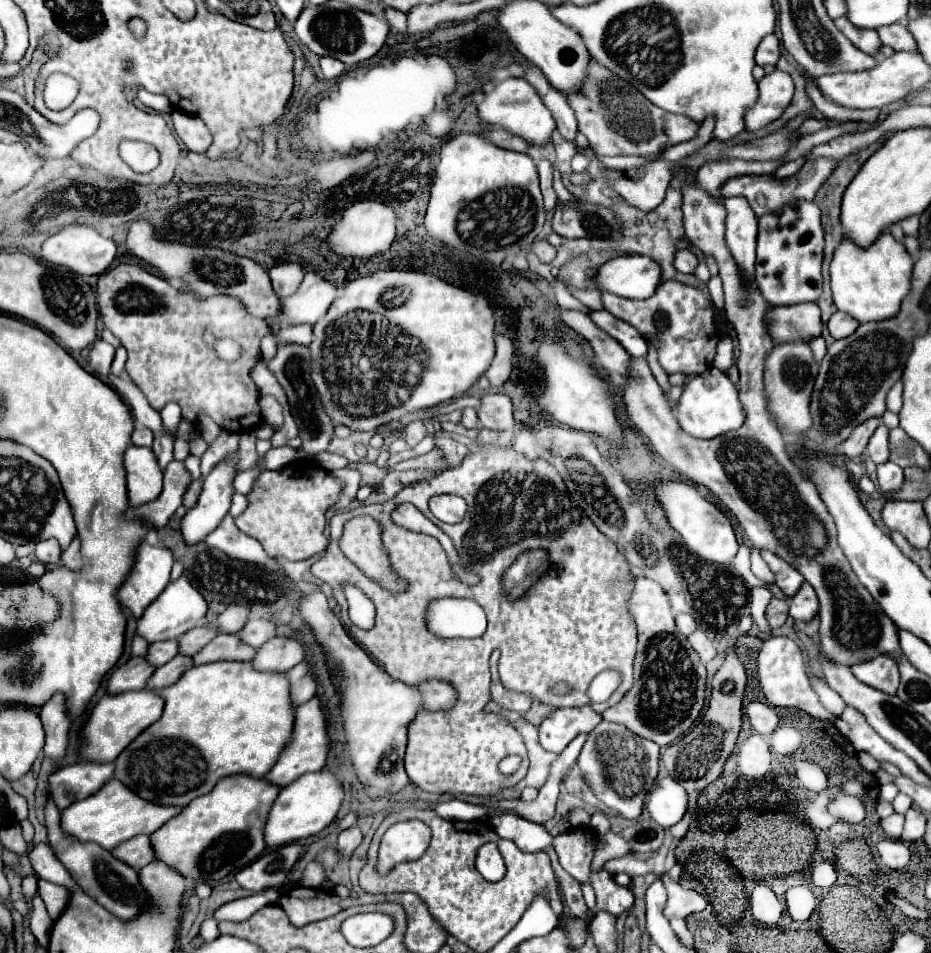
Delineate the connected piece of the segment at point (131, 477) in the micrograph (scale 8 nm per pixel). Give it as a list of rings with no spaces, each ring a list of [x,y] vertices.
[[[130,445],[124,453],[128,501],[132,507],[154,501],[162,491],[162,471],[152,449]]]

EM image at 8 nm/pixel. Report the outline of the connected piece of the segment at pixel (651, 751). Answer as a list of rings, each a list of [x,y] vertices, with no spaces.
[[[602,719],[602,723],[598,723],[598,727],[588,733],[586,743],[578,755],[578,765],[590,789],[604,805],[626,819],[638,819],[638,815],[642,815],[644,799],[658,777],[658,753],[660,747],[654,741],[634,735],[620,723]]]

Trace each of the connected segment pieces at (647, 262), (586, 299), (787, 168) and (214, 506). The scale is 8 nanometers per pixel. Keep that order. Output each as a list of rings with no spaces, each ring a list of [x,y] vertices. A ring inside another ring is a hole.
[[[620,255],[598,267],[596,285],[626,299],[646,299],[660,283],[660,267],[644,255]]]
[[[592,289],[592,291],[574,291],[572,293],[576,299],[580,299],[586,307],[590,307],[592,311],[602,311],[602,301],[600,301],[600,291],[598,289]]]
[[[802,156],[793,162],[787,162],[784,163],[782,166],[780,166],[776,172],[775,172],[775,177],[778,177],[780,179],[784,179],[786,177],[791,177],[792,175],[795,175],[805,164],[807,161],[807,156]]]
[[[230,455],[226,461],[216,465],[216,469],[204,479],[204,489],[198,497],[198,503],[182,517],[180,533],[186,545],[204,541],[206,535],[214,531],[228,513],[234,495],[234,461],[236,457]]]

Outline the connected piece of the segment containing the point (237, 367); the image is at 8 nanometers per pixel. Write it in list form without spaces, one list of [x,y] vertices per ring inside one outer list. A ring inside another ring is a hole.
[[[120,263],[100,275],[96,301],[104,325],[128,351],[126,373],[156,411],[162,411],[168,401],[176,401],[182,407],[184,421],[198,423],[200,415],[208,415],[218,427],[238,433],[252,431],[262,423],[258,387],[250,373],[260,361],[260,339],[272,333],[266,319],[252,317],[230,295],[196,299],[166,279],[128,263]],[[208,327],[216,341],[228,337],[240,345],[240,357],[236,361],[226,363],[216,355],[214,347],[206,345],[204,331]]]

